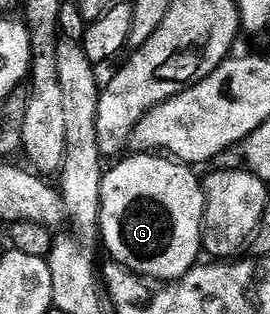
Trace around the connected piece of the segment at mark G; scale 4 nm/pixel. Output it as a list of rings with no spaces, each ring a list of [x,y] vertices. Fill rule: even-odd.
[[[134,153],[131,159],[123,158],[102,177],[101,206],[97,212],[100,243],[106,246],[109,258],[139,277],[147,280],[181,279],[199,262],[202,249],[202,218],[204,217],[204,193],[199,176],[194,176],[189,166],[163,157],[158,153]]]

